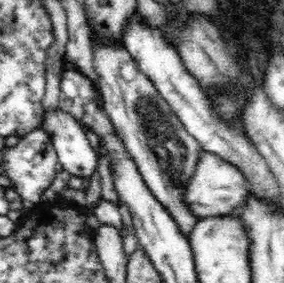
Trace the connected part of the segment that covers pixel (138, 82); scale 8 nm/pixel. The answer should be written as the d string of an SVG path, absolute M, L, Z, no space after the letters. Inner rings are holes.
M90 28L94 69L99 74L101 94L103 95L105 114L108 115L114 132L122 139L126 153L136 163L145 185L153 197L174 218L174 223L184 237L190 236L200 218L191 210L184 194L199 162L203 147L184 128L183 123L173 115L169 103L162 99L159 91L140 70L136 58L119 44L97 38ZM130 62L130 76L121 76L122 64Z

